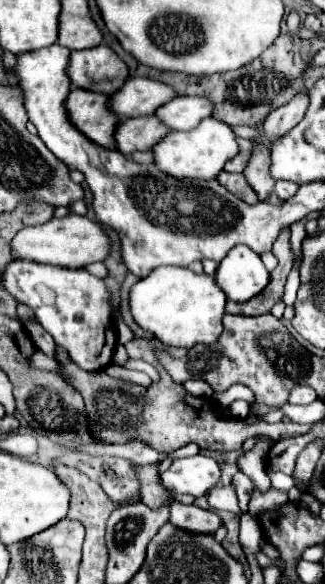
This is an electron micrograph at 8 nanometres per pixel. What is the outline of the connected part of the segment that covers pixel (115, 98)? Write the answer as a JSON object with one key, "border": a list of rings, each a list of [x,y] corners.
{"border":[[[131,77],[125,81],[125,85],[115,91],[107,101],[107,109],[119,117],[119,121],[127,117],[141,117],[141,115],[153,115],[157,107],[167,103],[167,99],[173,99],[177,93],[153,79],[145,77]]]}

